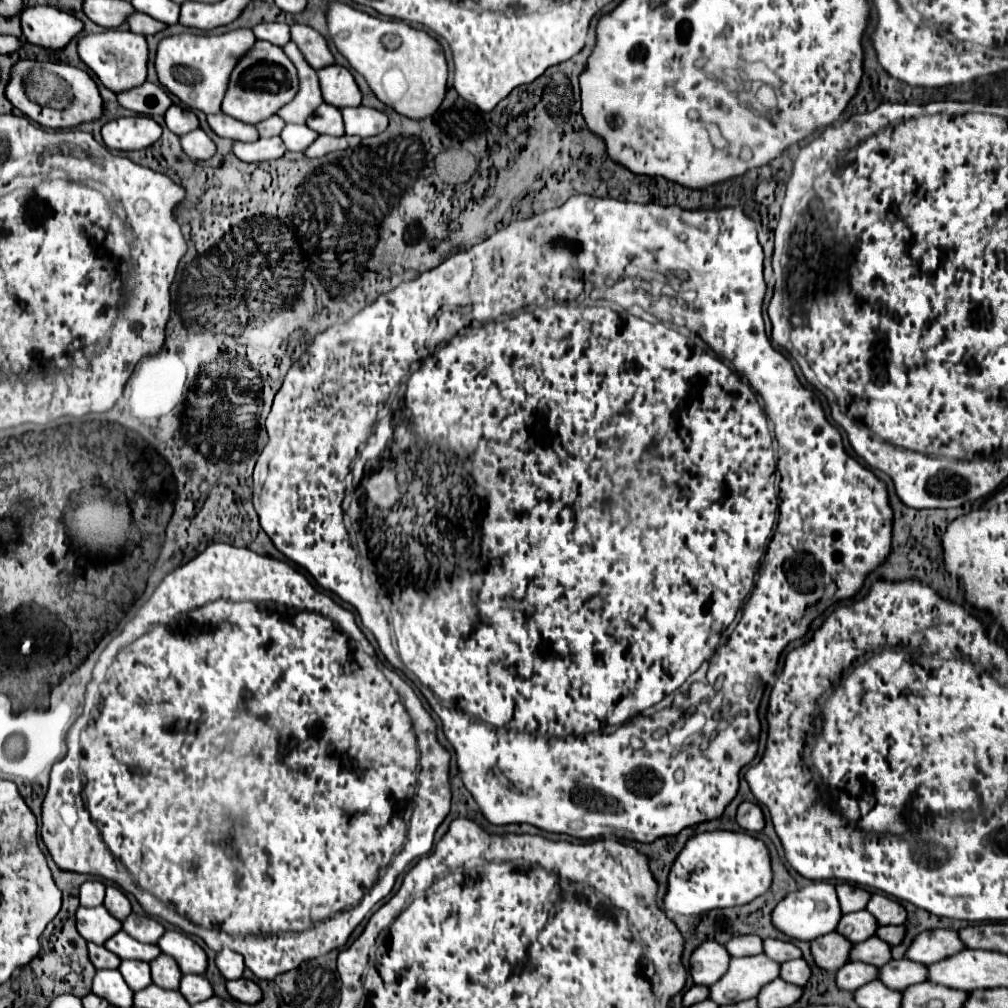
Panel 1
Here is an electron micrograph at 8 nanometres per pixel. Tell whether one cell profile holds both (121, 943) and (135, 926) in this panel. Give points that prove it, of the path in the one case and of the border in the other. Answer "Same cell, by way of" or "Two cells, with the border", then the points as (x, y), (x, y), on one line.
Two cells, with the border (123, 929), (124, 932), (130, 934), (132, 938), (135, 938), (136, 940), (143, 942), (144, 944), (158, 945)

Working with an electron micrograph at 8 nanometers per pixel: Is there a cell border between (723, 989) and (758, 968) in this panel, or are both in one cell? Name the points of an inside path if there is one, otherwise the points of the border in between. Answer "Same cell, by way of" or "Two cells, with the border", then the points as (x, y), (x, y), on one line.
Same cell, by way of (739, 985)

